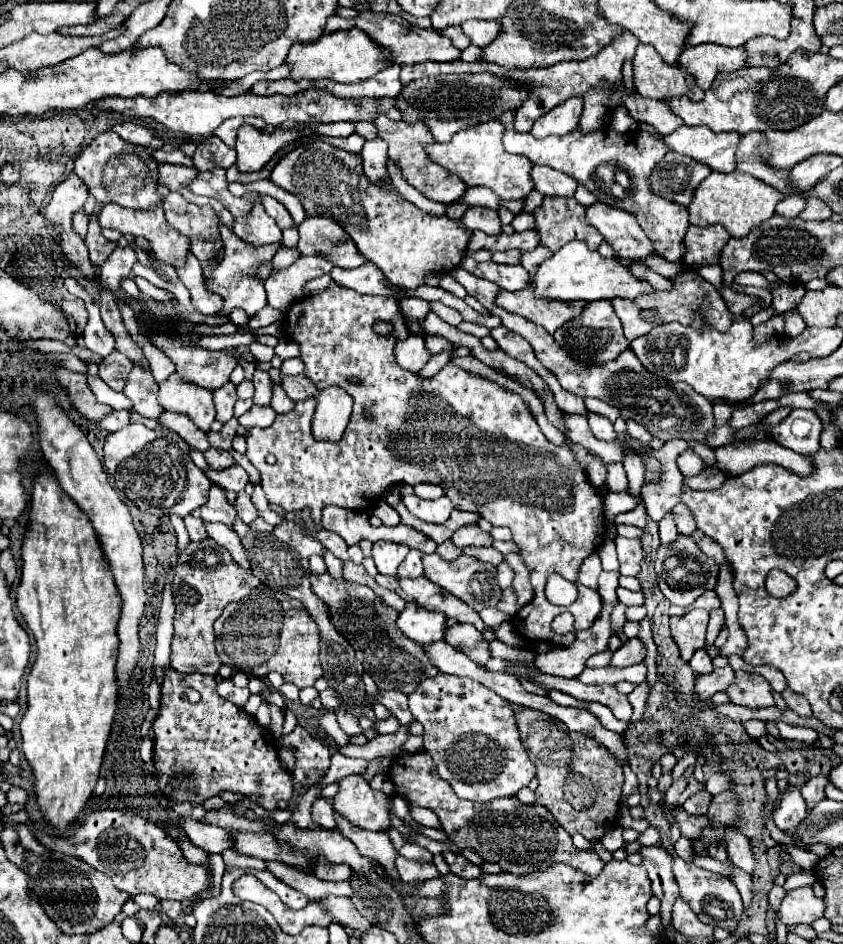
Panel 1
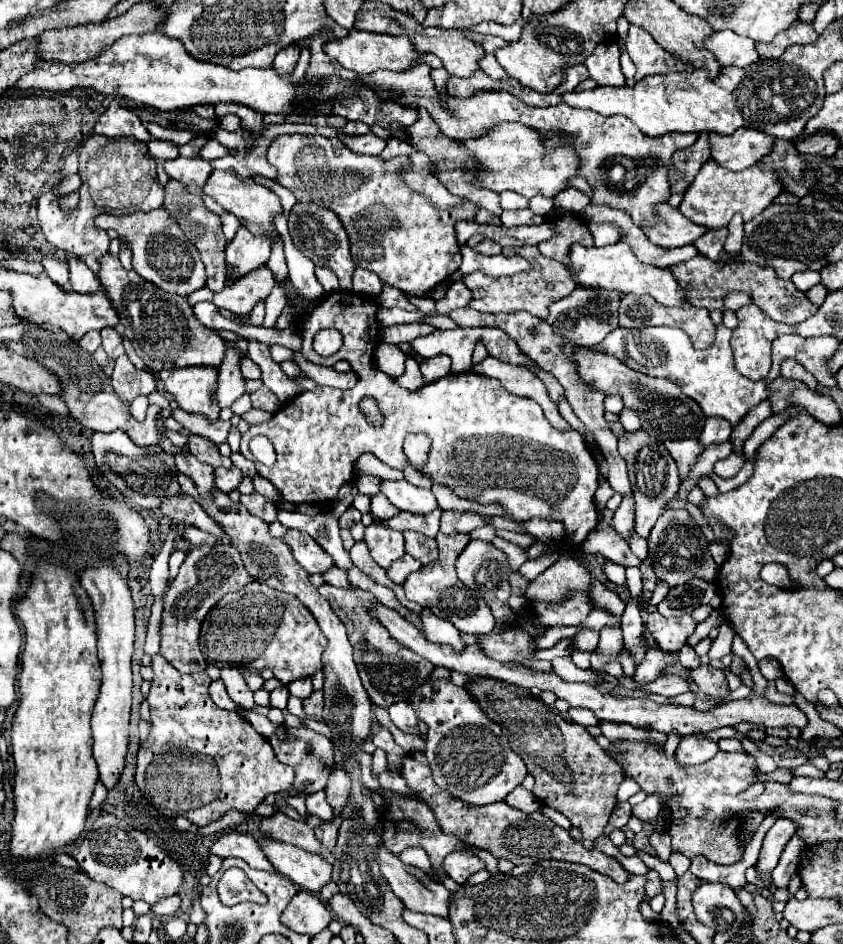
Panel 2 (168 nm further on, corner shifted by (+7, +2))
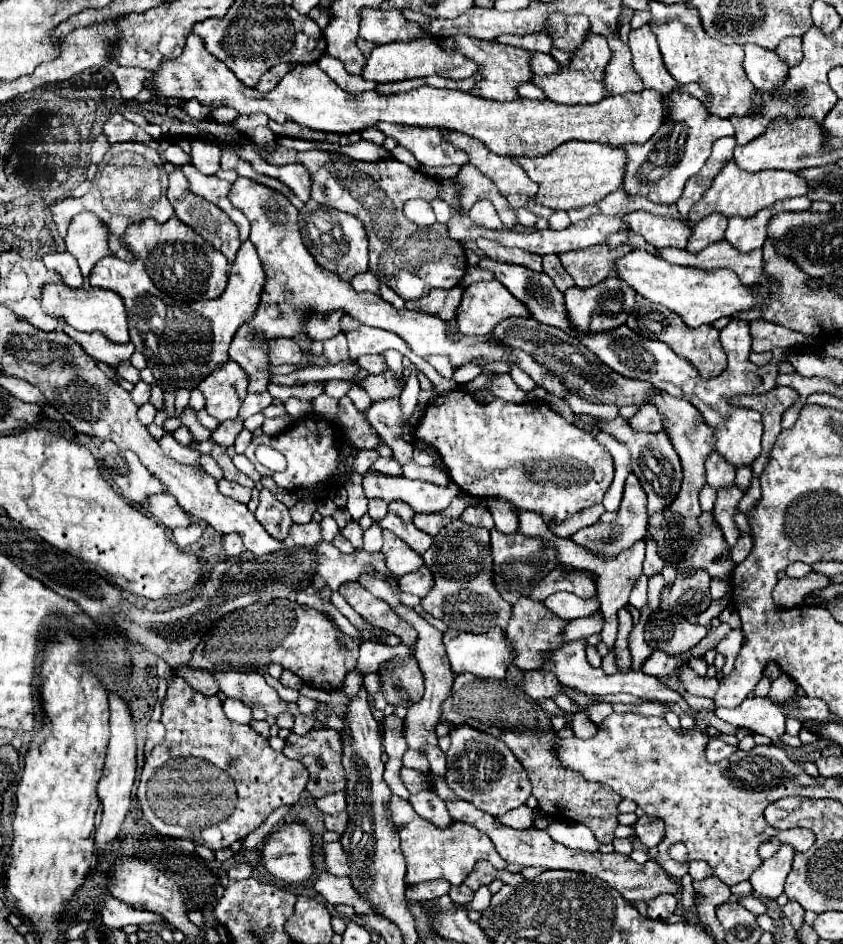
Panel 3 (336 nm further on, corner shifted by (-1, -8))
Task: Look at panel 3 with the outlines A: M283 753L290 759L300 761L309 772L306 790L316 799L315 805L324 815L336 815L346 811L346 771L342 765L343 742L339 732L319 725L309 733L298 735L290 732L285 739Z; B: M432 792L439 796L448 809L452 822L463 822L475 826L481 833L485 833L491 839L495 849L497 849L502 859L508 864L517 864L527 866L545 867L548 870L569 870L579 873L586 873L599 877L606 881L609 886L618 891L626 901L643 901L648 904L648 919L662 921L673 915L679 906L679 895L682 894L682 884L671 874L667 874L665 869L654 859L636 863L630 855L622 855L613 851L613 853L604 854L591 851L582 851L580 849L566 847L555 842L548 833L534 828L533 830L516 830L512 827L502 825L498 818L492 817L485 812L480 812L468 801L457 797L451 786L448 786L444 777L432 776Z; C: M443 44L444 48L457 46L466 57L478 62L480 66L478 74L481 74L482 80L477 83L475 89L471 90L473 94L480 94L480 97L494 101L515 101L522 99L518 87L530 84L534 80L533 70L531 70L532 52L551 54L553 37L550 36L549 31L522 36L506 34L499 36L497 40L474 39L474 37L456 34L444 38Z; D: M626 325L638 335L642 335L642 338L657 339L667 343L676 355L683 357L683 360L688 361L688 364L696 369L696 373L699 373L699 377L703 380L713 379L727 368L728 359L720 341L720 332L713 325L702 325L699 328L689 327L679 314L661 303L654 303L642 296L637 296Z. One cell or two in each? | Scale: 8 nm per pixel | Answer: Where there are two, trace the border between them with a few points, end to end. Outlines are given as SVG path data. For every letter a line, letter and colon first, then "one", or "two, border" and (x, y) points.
A: two, border (345, 790), (328, 792), (316, 800)
B: two, border (678, 896), (666, 893), (657, 896), (648, 904)
C: two, border (496, 41), (527, 48), (532, 51)
D: one

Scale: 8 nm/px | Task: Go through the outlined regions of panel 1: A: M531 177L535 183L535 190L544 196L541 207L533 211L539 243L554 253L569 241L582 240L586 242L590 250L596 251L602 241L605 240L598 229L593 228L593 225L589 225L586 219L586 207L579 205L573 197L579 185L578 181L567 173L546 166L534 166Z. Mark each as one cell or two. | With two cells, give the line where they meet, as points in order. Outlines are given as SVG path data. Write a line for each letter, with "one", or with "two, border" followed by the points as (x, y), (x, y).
A: two, border (544, 196), (558, 196), (572, 197)

